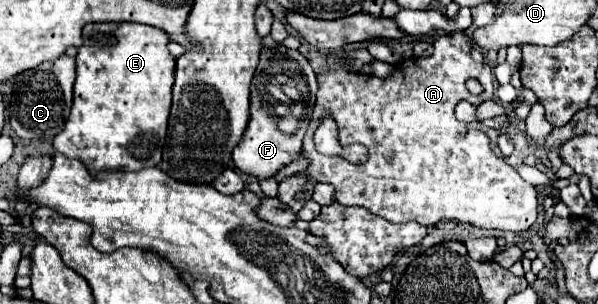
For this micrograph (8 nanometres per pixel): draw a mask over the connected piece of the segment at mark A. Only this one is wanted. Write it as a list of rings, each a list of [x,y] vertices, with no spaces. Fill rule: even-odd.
[[[448,32],[434,42],[434,54],[428,58],[408,58],[394,66],[394,72],[388,78],[376,78],[372,74],[354,72],[348,64],[336,62],[328,64],[326,70],[318,74],[318,96],[312,120],[308,124],[300,156],[308,160],[304,176],[312,182],[328,182],[334,186],[334,200],[344,206],[364,206],[372,214],[378,214],[390,222],[408,222],[414,220],[424,226],[434,226],[440,220],[458,220],[468,222],[478,228],[492,230],[510,230],[522,232],[530,228],[536,220],[538,194],[536,188],[520,178],[520,174],[490,146],[490,140],[484,130],[468,128],[464,122],[458,122],[454,116],[454,106],[458,100],[468,100],[480,104],[482,100],[492,98],[492,70],[486,62],[474,62],[470,58],[472,42],[464,32]],[[476,78],[482,86],[482,94],[470,94],[466,80]],[[324,112],[330,112],[338,124],[340,146],[362,144],[368,148],[368,160],[362,164],[352,164],[340,156],[318,154],[312,142],[314,128]]]

